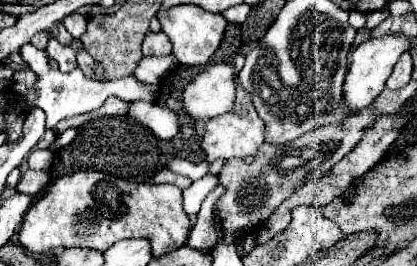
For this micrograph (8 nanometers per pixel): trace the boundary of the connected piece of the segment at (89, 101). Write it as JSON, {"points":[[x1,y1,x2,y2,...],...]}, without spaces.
{"points":[[23,44,19,52,21,52,23,60,27,62,27,66,39,76,39,80,35,84,35,92,27,94,27,100,31,100,33,106,39,106,47,114,47,128,53,128,63,118,71,118,71,116,77,116,77,114,91,112,91,110,99,108,109,96,117,96,115,80,109,80,109,82,89,80,79,68,75,68,69,74,61,74,59,70,51,70,47,66,47,60,49,60,47,52,41,52,39,48,35,48,31,44]]}

